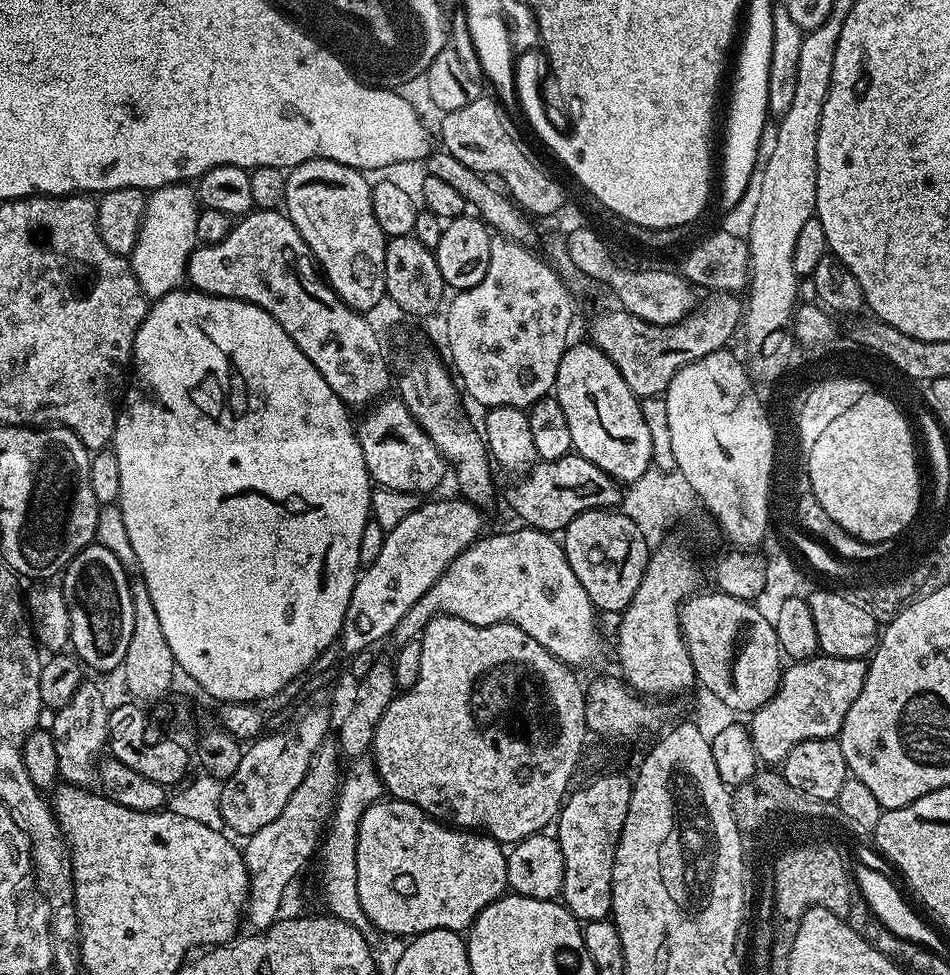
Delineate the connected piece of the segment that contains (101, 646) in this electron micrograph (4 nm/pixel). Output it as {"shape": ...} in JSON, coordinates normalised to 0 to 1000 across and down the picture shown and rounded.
{"shape":[[[103,557],[94,558],[67,584],[65,602],[74,630],[74,665],[85,682],[93,684],[94,681],[101,691],[127,684],[137,658],[137,646],[141,646],[141,622],[135,587],[123,570]]]}

